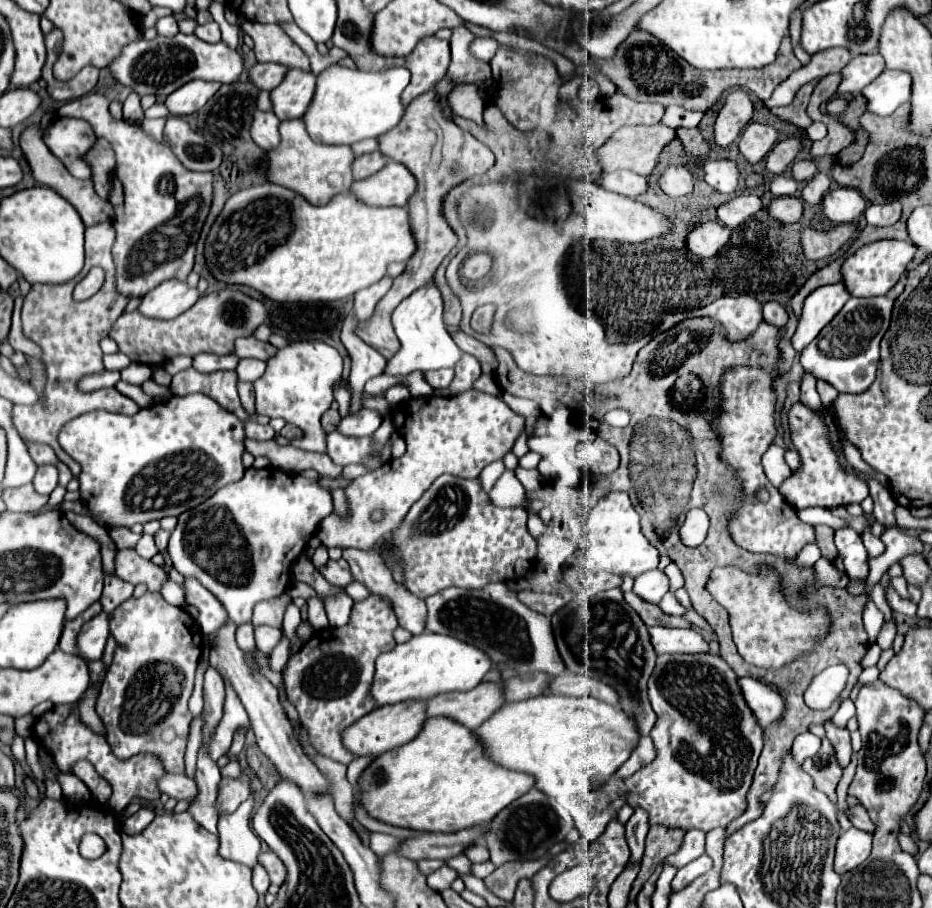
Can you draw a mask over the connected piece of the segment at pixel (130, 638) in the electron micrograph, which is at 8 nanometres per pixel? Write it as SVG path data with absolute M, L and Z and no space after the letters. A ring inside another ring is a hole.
M145 593L139 599L127 599L121 603L111 619L111 635L117 639L113 663L103 681L103 689L97 699L97 713L107 729L107 743L115 757L129 759L141 751L155 753L163 759L169 773L185 773L185 747L191 713L187 701L193 693L193 677L197 659L201 655L201 631L193 623L193 617L175 605L169 605L159 593ZM169 663L175 665L175 673Z

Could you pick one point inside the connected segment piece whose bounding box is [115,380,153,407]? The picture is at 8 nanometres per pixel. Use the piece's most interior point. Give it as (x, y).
(134, 392)

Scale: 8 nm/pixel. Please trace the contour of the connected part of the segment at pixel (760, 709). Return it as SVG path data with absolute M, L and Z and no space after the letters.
M751 677L739 679L737 683L741 687L745 703L749 705L749 709L759 725L765 727L783 713L783 709L785 709L783 697L775 689L771 691L769 685L765 687L765 683L759 683L757 679L751 679Z

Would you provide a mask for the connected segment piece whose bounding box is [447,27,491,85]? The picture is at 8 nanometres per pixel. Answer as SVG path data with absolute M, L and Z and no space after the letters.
M455 27L451 29L451 65L449 65L449 75L455 79L457 85L461 83L483 83L485 79L491 77L491 67L489 63L477 61L469 53L469 43L475 39L475 35L465 29L465 27Z

